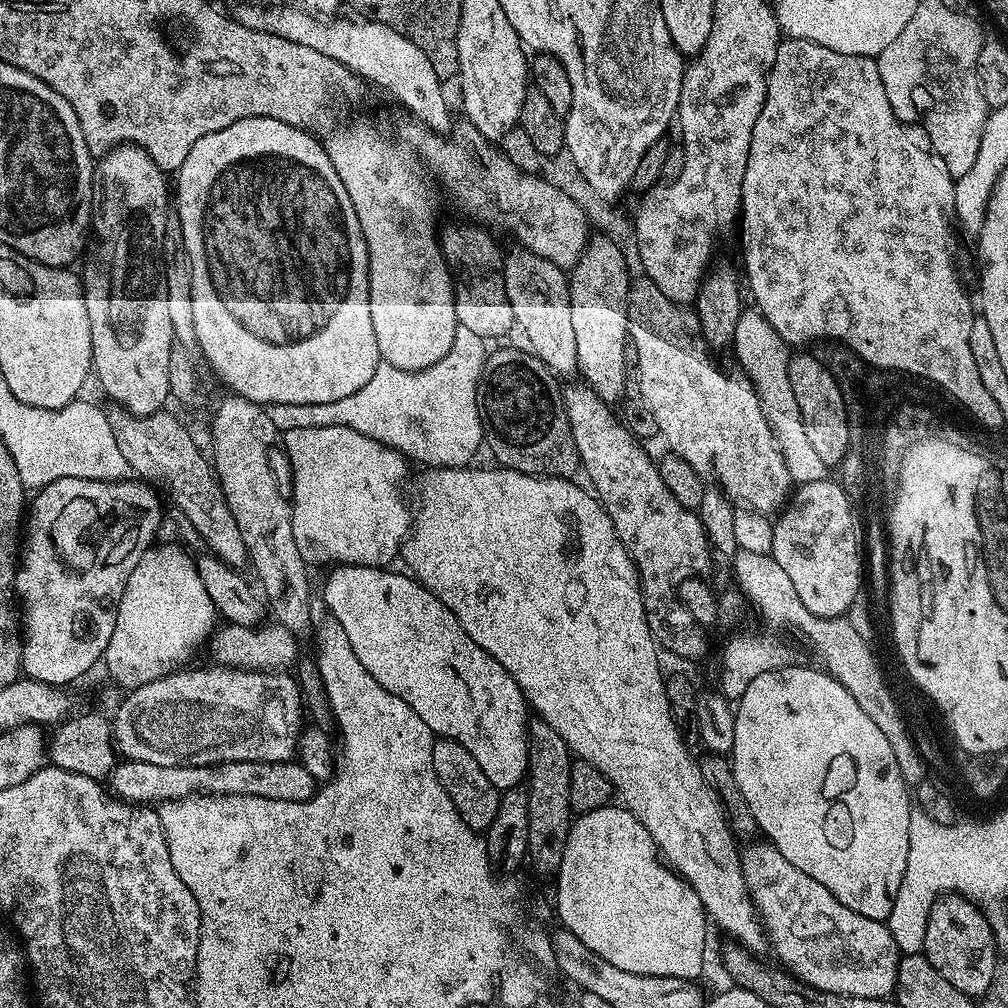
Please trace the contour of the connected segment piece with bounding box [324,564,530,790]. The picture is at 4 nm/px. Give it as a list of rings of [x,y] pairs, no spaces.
[[[335,565],[329,571],[332,573],[324,580],[324,604],[332,611],[331,619],[336,620],[338,626],[342,626],[354,654],[358,654],[358,662],[362,662],[362,666],[366,666],[370,678],[374,678],[374,682],[378,682],[378,686],[390,690],[390,694],[402,698],[402,702],[406,702],[406,706],[410,706],[412,715],[422,718],[422,722],[426,722],[433,737],[453,740],[464,746],[466,750],[470,750],[470,754],[474,754],[474,762],[478,762],[478,766],[482,766],[482,774],[486,774],[486,778],[490,778],[490,782],[497,790],[515,789],[525,779],[528,770],[530,709],[525,701],[524,691],[520,689],[518,682],[514,682],[514,678],[508,673],[506,666],[502,666],[493,656],[486,654],[486,650],[482,650],[482,646],[478,646],[478,642],[474,642],[474,638],[470,638],[470,634],[466,634],[466,630],[462,630],[458,618],[454,618],[454,614],[450,614],[450,610],[446,610],[446,606],[442,606],[442,602],[438,598],[434,598],[434,594],[430,594],[430,590],[423,588],[419,580],[403,571],[400,571],[401,573],[388,571],[390,570],[387,567],[370,565]]]

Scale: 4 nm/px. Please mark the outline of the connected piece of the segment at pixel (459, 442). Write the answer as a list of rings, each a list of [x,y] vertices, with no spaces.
[[[457,327],[454,342],[450,350],[434,366],[426,366],[426,370],[411,372],[398,370],[398,366],[381,363],[374,370],[374,378],[362,386],[350,398],[338,398],[338,402],[314,402],[299,404],[298,402],[278,402],[264,408],[266,418],[274,422],[277,433],[288,430],[305,429],[307,427],[349,427],[378,443],[398,451],[409,461],[417,460],[425,464],[425,469],[463,468],[471,465],[476,451],[484,444],[484,427],[480,421],[480,411],[476,405],[476,387],[480,381],[480,372],[484,368],[486,341],[484,337],[473,334],[471,330]]]

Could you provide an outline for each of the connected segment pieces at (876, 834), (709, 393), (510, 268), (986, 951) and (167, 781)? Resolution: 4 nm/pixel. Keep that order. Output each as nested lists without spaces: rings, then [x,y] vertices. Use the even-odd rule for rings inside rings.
[[[789,666],[770,670],[766,674],[758,674],[758,678],[754,678],[750,686],[746,686],[734,708],[734,746],[730,753],[732,773],[738,782],[738,790],[742,790],[742,798],[746,798],[746,806],[750,806],[750,814],[757,829],[768,835],[765,836],[767,843],[775,846],[778,854],[786,858],[786,862],[798,866],[802,874],[810,874],[814,882],[822,882],[822,886],[826,886],[826,890],[830,890],[830,894],[834,894],[834,898],[838,898],[842,906],[850,906],[854,914],[862,914],[862,918],[887,921],[894,906],[894,898],[898,894],[898,886],[902,886],[902,874],[906,874],[906,854],[910,854],[910,810],[914,806],[910,799],[910,788],[899,773],[897,759],[894,758],[882,730],[874,726],[874,722],[862,711],[862,706],[854,702],[850,690],[846,690],[842,682],[829,676],[827,671],[816,668]]]
[[[640,278],[640,281],[637,284],[635,281],[628,290],[628,338],[631,351],[633,353],[636,351],[637,381],[635,380],[635,383],[640,389],[645,406],[650,410],[650,414],[654,414],[657,433],[661,437],[664,435],[664,440],[668,443],[668,446],[666,446],[667,451],[677,455],[678,458],[684,458],[701,477],[709,478],[709,476],[713,476],[717,480],[713,481],[718,485],[720,491],[732,501],[737,509],[745,512],[759,512],[761,514],[769,514],[768,512],[772,512],[771,514],[779,513],[794,488],[792,475],[786,466],[786,458],[782,458],[782,450],[778,446],[776,435],[772,433],[772,427],[762,410],[760,399],[747,376],[740,370],[736,370],[733,376],[727,376],[712,361],[713,353],[704,341],[704,335],[700,333],[700,323],[698,322],[695,311],[691,307],[674,303],[670,298],[666,298],[666,294],[662,294],[662,290],[658,290],[658,286],[654,286],[654,282],[650,282],[647,278]]]
[[[515,250],[503,257],[506,298],[510,298],[510,310],[514,310],[515,327],[528,339],[527,347],[556,373],[568,378],[577,371],[578,350],[574,343],[574,326],[570,322],[570,294],[565,269],[546,262],[533,252]]]
[[[956,893],[937,897],[928,912],[922,954],[950,986],[973,998],[987,995],[996,974],[996,952],[992,924],[976,904]]]
[[[121,759],[114,767],[110,775],[110,791],[113,796],[121,800],[128,800],[131,804],[146,804],[159,806],[165,800],[185,800],[188,796],[203,794],[205,796],[257,796],[258,798],[274,798],[278,802],[300,802],[309,800],[313,792],[317,791],[318,781],[310,774],[310,771],[295,759],[282,762],[222,762],[221,764],[199,764],[198,766],[154,766],[150,762],[138,762],[137,760]]]

